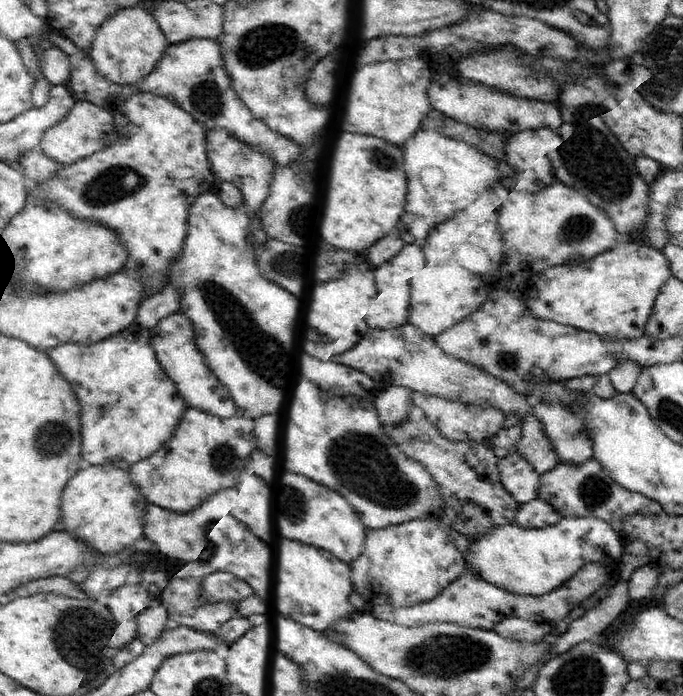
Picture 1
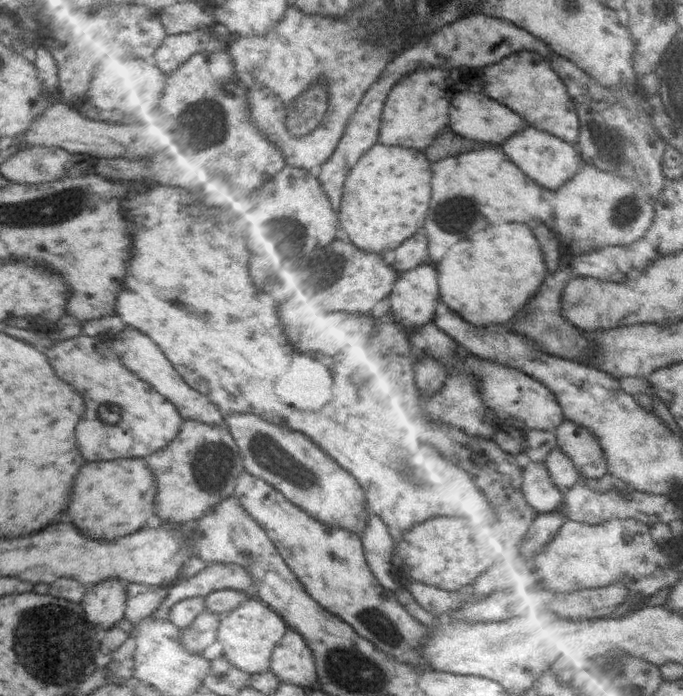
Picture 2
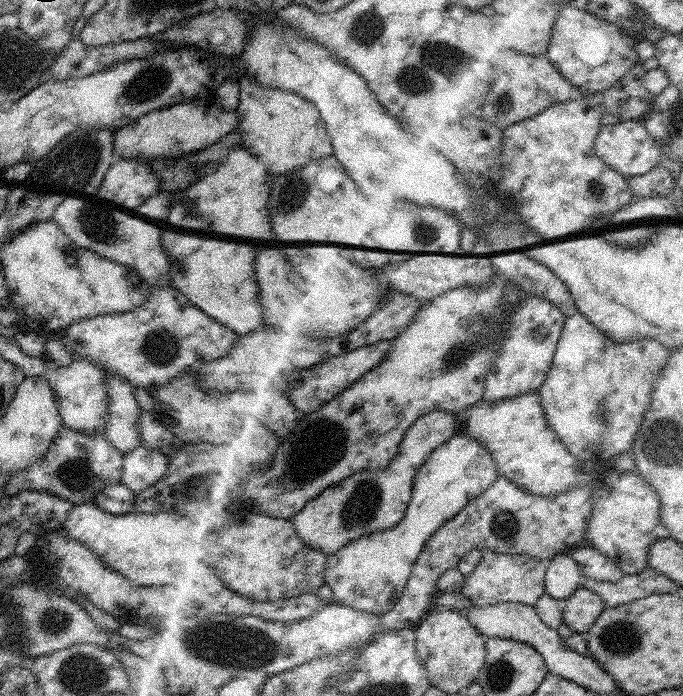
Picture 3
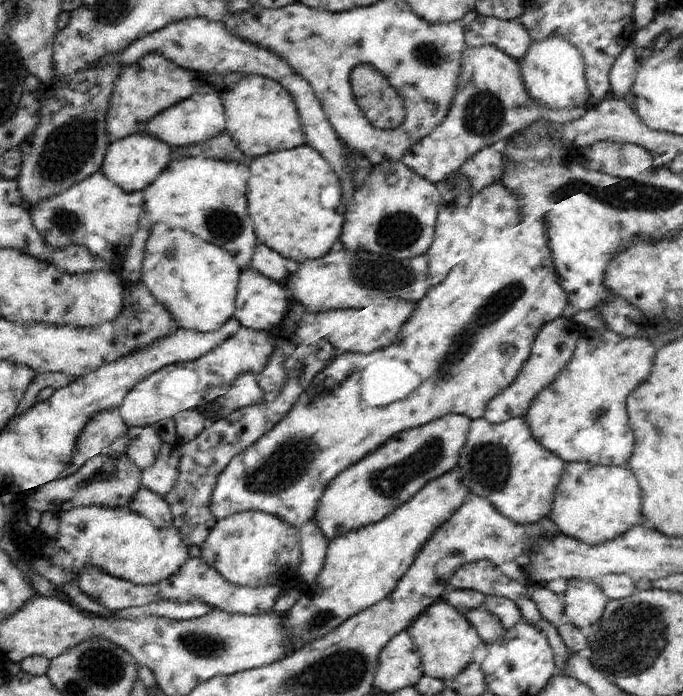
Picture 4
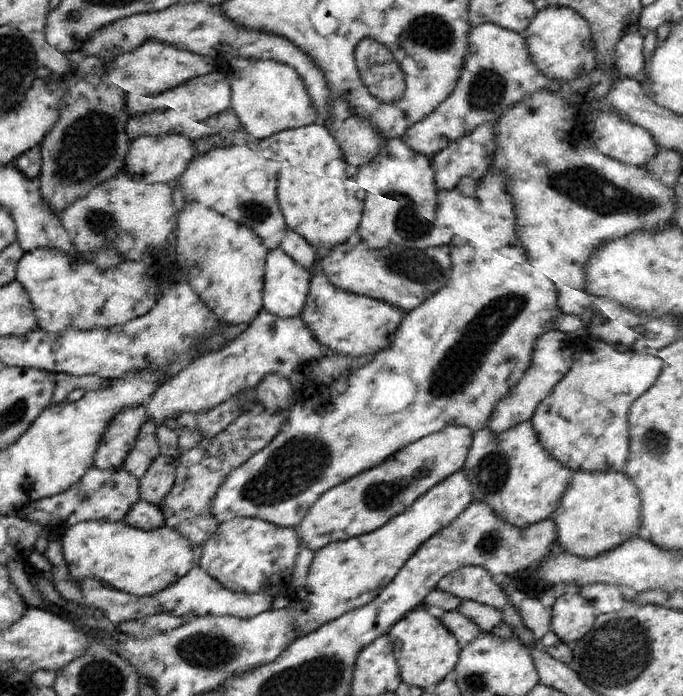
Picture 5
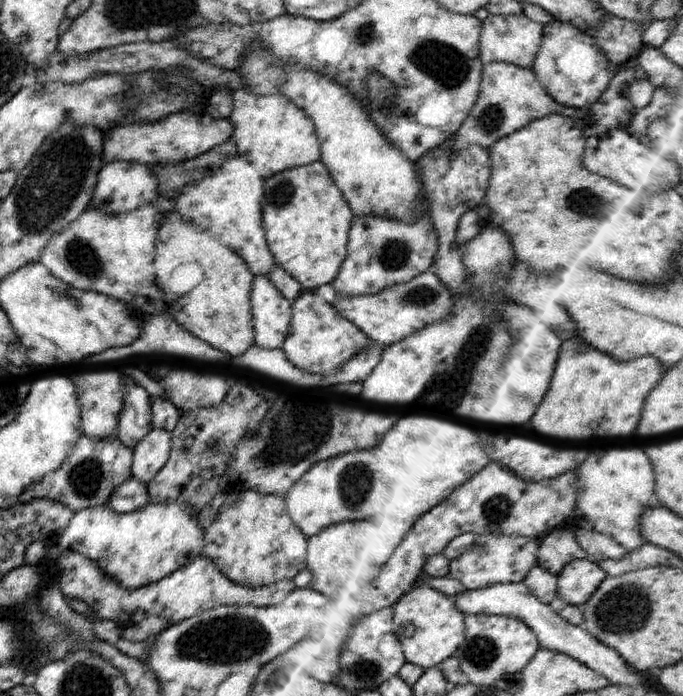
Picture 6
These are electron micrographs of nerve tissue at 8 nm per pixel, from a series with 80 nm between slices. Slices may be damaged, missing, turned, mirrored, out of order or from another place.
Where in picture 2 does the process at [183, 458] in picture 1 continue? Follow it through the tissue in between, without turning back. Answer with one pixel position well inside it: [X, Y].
[201, 466]

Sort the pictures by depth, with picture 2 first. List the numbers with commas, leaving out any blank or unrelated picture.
2, 4, 5, 1, 6, 3

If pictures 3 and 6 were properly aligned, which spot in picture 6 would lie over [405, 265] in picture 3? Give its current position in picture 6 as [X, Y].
[374, 303]

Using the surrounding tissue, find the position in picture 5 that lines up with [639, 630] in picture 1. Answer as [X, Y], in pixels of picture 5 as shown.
[44, 633]

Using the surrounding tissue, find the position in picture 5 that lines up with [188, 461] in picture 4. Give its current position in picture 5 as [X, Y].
[185, 474]

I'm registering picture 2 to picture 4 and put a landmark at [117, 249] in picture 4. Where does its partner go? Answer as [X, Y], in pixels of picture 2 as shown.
[564, 247]

